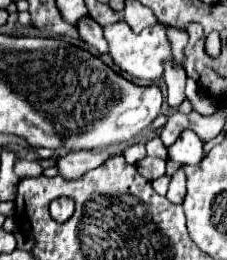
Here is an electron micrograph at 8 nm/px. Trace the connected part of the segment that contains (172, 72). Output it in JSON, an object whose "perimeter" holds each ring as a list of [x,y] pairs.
{"perimeter":[[[173,62],[165,64],[165,82],[167,85],[167,104],[171,108],[179,108],[179,104],[185,100],[185,70],[176,66]]]}

